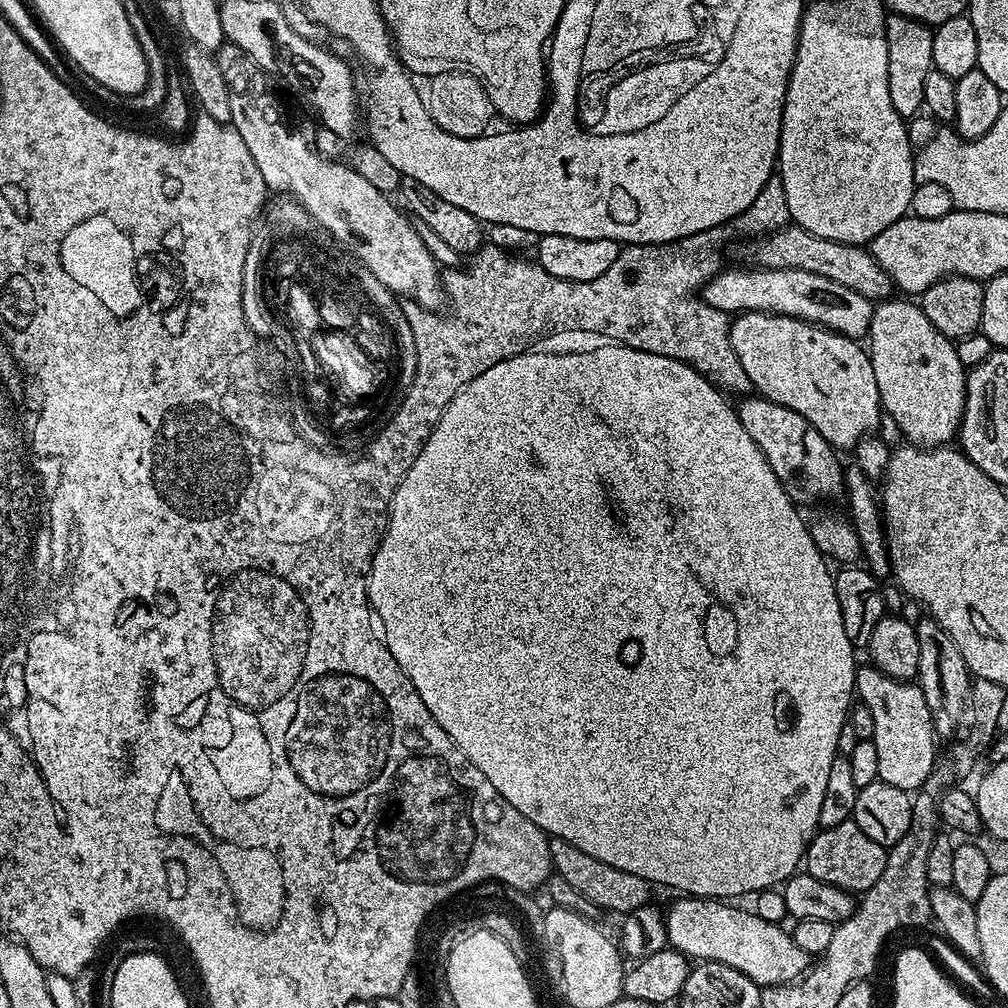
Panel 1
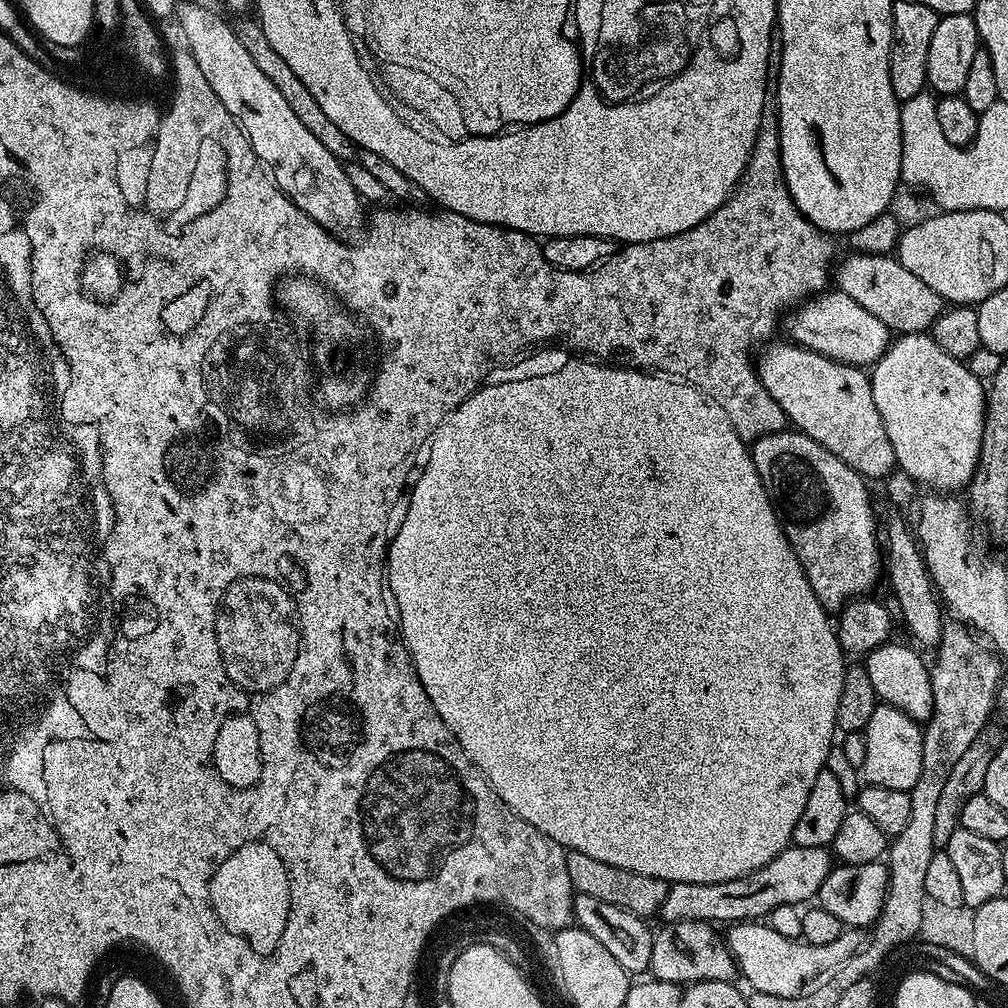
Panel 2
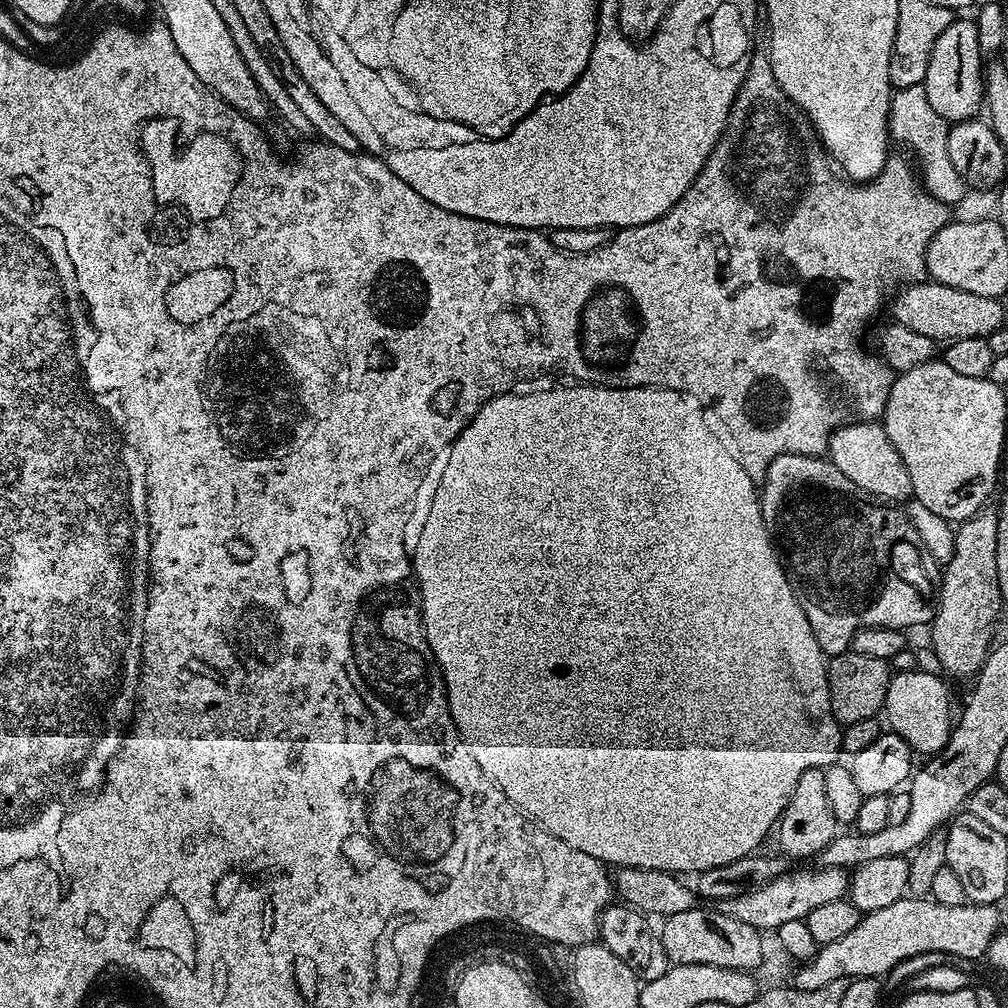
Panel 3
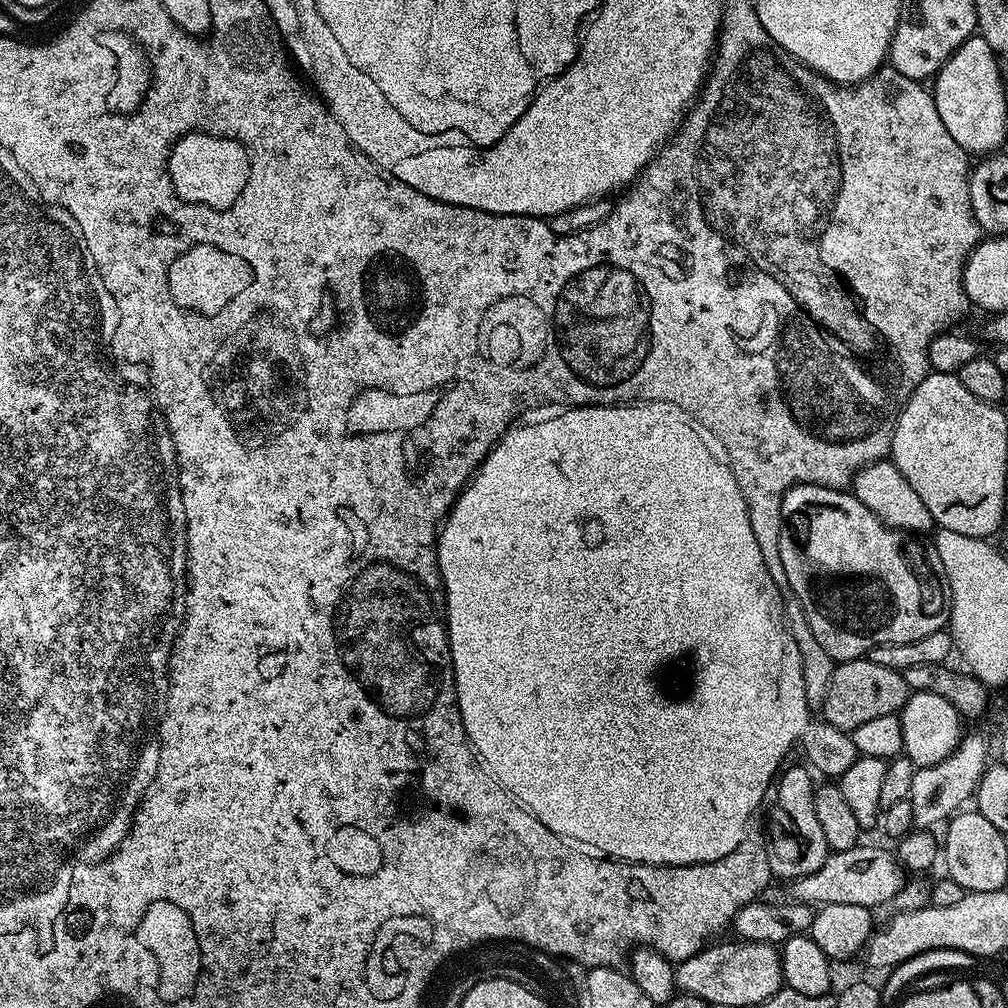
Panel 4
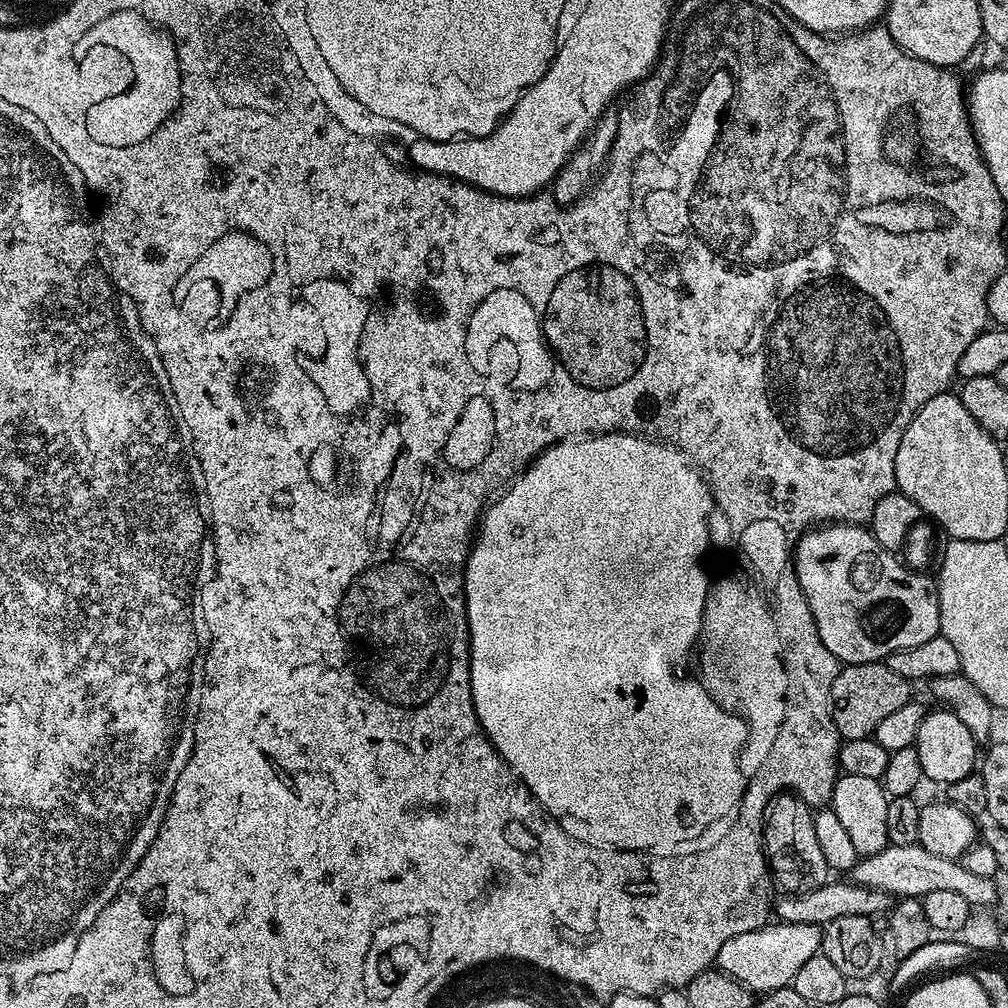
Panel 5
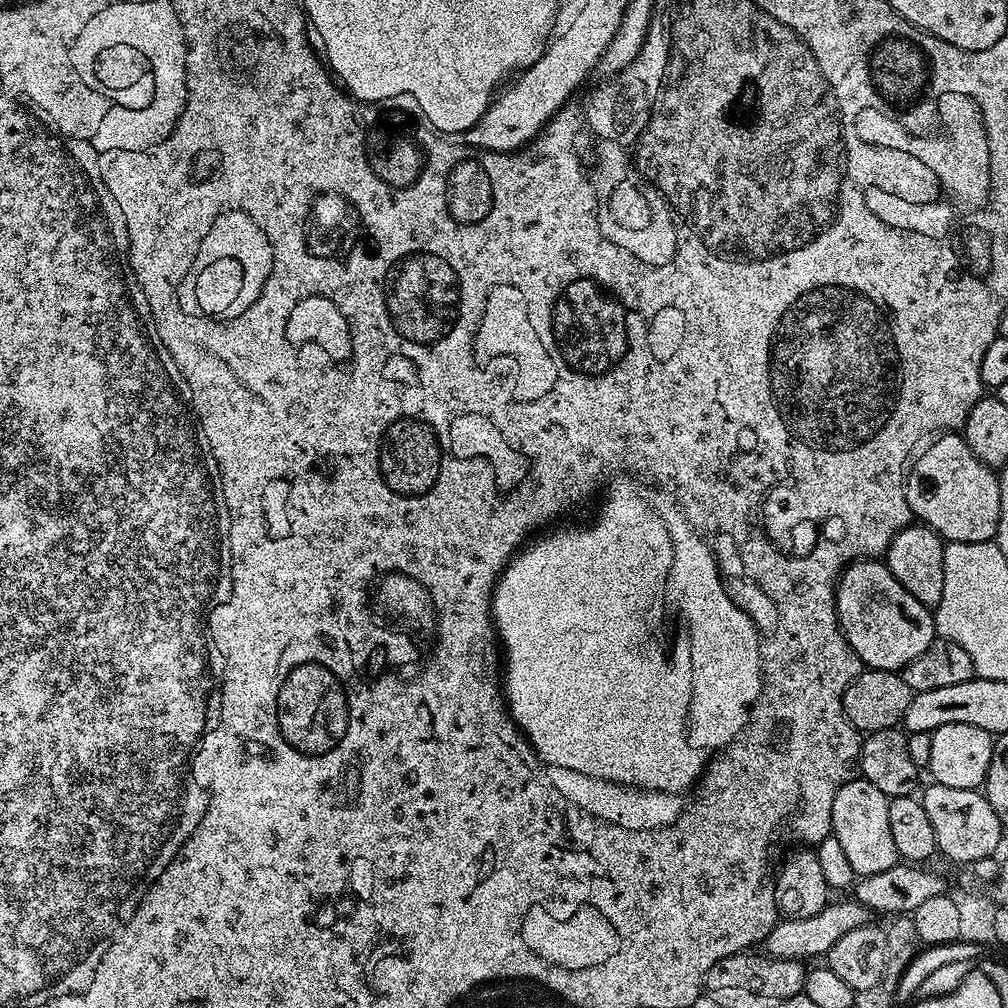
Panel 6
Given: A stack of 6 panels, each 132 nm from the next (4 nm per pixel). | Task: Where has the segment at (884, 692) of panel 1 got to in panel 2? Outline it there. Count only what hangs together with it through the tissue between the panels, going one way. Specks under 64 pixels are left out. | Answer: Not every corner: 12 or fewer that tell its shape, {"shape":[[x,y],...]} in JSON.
{"shape":[[880,702],[863,730],[865,785],[911,793],[921,725]]}

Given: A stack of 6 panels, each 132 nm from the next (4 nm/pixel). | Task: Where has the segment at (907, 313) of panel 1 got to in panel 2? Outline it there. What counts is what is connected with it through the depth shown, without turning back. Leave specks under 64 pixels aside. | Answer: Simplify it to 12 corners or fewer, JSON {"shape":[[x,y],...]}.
{"shape":[[931,335],[871,365],[896,468],[972,483],[986,388]]}

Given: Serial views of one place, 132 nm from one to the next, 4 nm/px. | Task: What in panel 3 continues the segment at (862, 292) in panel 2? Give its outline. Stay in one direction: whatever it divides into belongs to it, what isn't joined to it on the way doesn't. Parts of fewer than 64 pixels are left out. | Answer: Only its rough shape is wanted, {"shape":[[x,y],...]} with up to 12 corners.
{"shape":[[954,286],[901,287],[895,323],[951,342],[1005,327],[1004,302]]}

